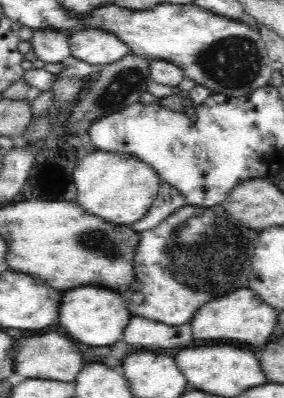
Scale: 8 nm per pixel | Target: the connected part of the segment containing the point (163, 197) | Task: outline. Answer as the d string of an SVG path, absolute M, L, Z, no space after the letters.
M166 182L161 183L158 195L153 200L148 212L140 220L130 224L130 229L141 233L151 228L156 228L160 222L166 220L167 216L170 216L170 213L176 212L176 210L186 204L184 195L178 189L166 184Z

